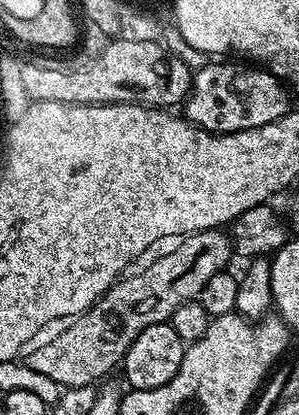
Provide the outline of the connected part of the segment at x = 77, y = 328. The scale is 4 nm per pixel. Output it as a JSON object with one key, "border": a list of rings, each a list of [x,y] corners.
{"border":[[[220,228],[194,232],[177,244],[180,245],[173,252],[158,257],[137,276],[128,274],[117,280],[87,312],[75,317],[57,340],[37,343],[27,353],[29,370],[61,384],[64,390],[99,385],[103,376],[121,367],[134,338],[138,338],[146,326],[169,323],[174,310],[178,310],[182,302],[197,299],[202,286],[206,286],[214,274],[225,271],[229,267],[228,259],[234,256],[229,233]]]}

